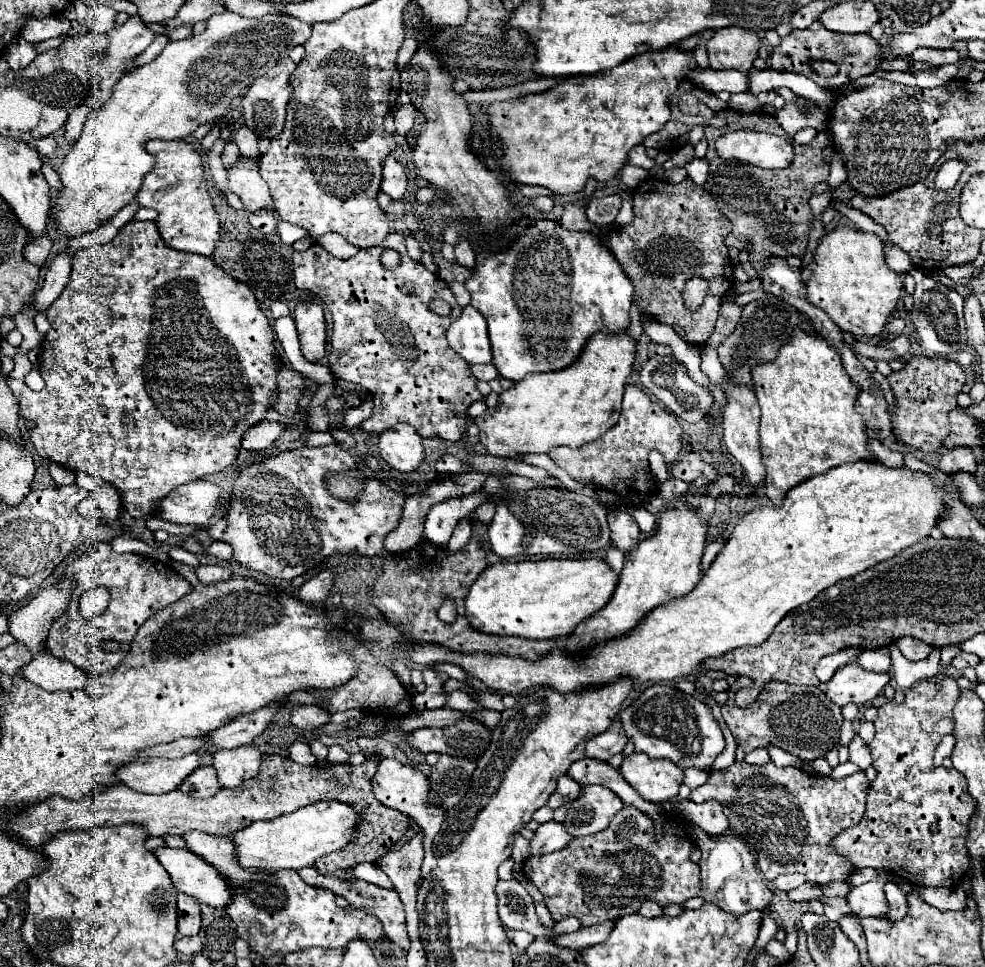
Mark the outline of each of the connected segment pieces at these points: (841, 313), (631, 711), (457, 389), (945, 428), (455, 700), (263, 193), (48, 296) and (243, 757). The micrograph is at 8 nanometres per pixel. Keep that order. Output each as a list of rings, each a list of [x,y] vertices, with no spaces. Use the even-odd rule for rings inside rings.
[[[840,226],[824,232],[812,260],[800,268],[808,302],[822,308],[842,330],[856,336],[876,336],[886,326],[902,296],[904,274],[896,274],[884,262],[882,240],[876,234]]]
[[[666,684],[644,688],[640,696],[620,712],[620,724],[636,752],[644,752],[650,758],[668,758],[682,770],[698,768],[710,772],[716,756],[726,746],[712,708],[706,702]]]
[[[390,234],[382,246],[372,246],[372,248],[366,248],[366,250],[358,250],[358,254],[352,256],[352,258],[348,258],[348,260],[342,260],[342,258],[332,256],[332,254],[326,252],[320,244],[312,244],[312,246],[310,246],[308,250],[304,250],[304,252],[294,252],[294,256],[292,256],[292,266],[294,266],[294,282],[296,282],[296,286],[298,286],[300,290],[302,290],[302,288],[308,288],[310,292],[318,294],[318,296],[324,300],[324,304],[328,306],[328,310],[330,310],[330,314],[332,314],[332,318],[334,318],[332,342],[330,342],[332,348],[330,348],[330,356],[328,356],[332,374],[338,376],[339,379],[362,386],[369,390],[368,392],[370,395],[371,393],[374,394],[371,395],[374,402],[374,412],[372,412],[372,416],[370,416],[368,420],[362,422],[360,428],[362,428],[364,432],[368,432],[368,434],[380,434],[380,432],[384,432],[386,428],[392,428],[392,426],[398,423],[406,423],[410,424],[410,426],[414,426],[416,432],[418,432],[420,436],[424,436],[424,438],[426,438],[426,436],[440,436],[440,438],[452,440],[452,442],[460,440],[460,436],[462,436],[462,434],[466,432],[466,428],[468,428],[468,414],[466,414],[466,410],[470,408],[472,402],[476,402],[478,398],[482,398],[482,394],[476,390],[476,378],[470,374],[468,364],[466,364],[462,358],[458,358],[458,354],[454,354],[454,350],[450,350],[450,346],[448,346],[448,342],[446,342],[446,336],[444,336],[446,326],[450,326],[450,322],[454,322],[454,318],[460,314],[460,306],[456,304],[454,294],[450,292],[448,284],[446,284],[442,278],[438,278],[436,274],[428,272],[420,262],[414,262],[414,260],[406,254],[404,236],[402,236],[402,234]],[[384,248],[394,248],[394,250],[400,252],[400,256],[402,256],[400,268],[396,268],[396,270],[384,270],[384,268],[380,266],[380,254],[382,254]],[[436,298],[440,298],[440,300],[444,300],[444,302],[448,302],[448,304],[452,306],[452,312],[450,312],[448,316],[440,316],[440,314],[436,314],[436,312],[432,312],[432,310],[428,308],[428,304],[430,304],[432,300],[436,300]]]
[[[912,356],[902,370],[890,372],[886,378],[894,394],[890,420],[894,426],[892,432],[896,440],[922,452],[936,452],[942,444],[942,438],[946,438],[946,434],[950,432],[948,412],[958,406],[956,394],[962,390],[966,382],[964,370],[952,360]]]
[[[456,690],[447,698],[447,708],[459,711],[483,710],[483,707],[471,700],[465,691]]]
[[[238,156],[238,162],[226,168],[228,188],[242,200],[244,208],[250,212],[270,206],[270,194],[258,168],[260,158],[244,158],[244,156]]]
[[[58,252],[46,272],[46,278],[44,278],[40,290],[34,294],[38,310],[46,310],[60,296],[60,292],[64,290],[64,286],[68,282],[70,270],[72,270],[72,254]]]
[[[240,746],[234,750],[218,750],[212,766],[218,772],[218,780],[224,788],[236,788],[244,780],[258,774],[262,754],[256,746]]]

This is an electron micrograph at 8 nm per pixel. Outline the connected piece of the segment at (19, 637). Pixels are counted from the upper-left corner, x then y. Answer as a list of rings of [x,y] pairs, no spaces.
[[[72,582],[40,588],[36,598],[10,616],[10,634],[16,638],[16,642],[26,646],[32,656],[38,656],[44,650],[48,628],[68,606],[70,590]]]

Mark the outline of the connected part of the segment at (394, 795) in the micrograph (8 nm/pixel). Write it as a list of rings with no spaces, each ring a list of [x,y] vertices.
[[[380,758],[376,774],[372,778],[372,788],[374,788],[374,794],[376,794],[378,802],[382,802],[384,806],[390,806],[390,808],[396,808],[396,810],[408,814],[424,830],[425,856],[421,867],[421,877],[423,879],[428,878],[437,865],[437,858],[433,851],[434,836],[440,832],[440,824],[444,820],[444,812],[440,808],[430,806],[428,800],[426,800],[426,794],[430,790],[428,778],[422,772],[414,770],[412,766],[400,764],[396,758]]]

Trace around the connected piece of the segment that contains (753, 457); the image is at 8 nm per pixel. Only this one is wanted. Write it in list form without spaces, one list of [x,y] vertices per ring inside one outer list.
[[[706,346],[702,350],[702,364],[700,370],[710,378],[712,384],[718,384],[724,392],[726,398],[726,406],[722,412],[722,428],[724,428],[724,444],[728,448],[728,452],[744,466],[744,472],[748,476],[748,482],[752,486],[760,486],[764,482],[764,474],[766,470],[762,468],[760,462],[760,446],[758,446],[758,424],[760,424],[760,408],[758,408],[758,400],[754,396],[754,390],[750,386],[738,384],[734,382],[728,372],[724,370],[722,362],[718,360],[718,354],[714,348]]]

